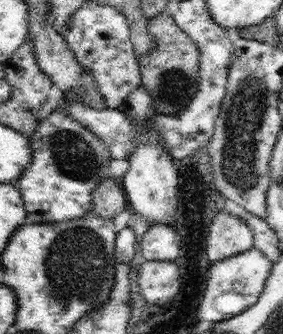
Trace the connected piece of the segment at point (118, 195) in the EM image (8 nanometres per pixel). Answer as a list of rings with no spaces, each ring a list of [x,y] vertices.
[[[107,177],[93,191],[92,211],[95,215],[100,215],[102,219],[115,218],[125,210],[128,205],[126,200],[123,188],[112,178]]]

